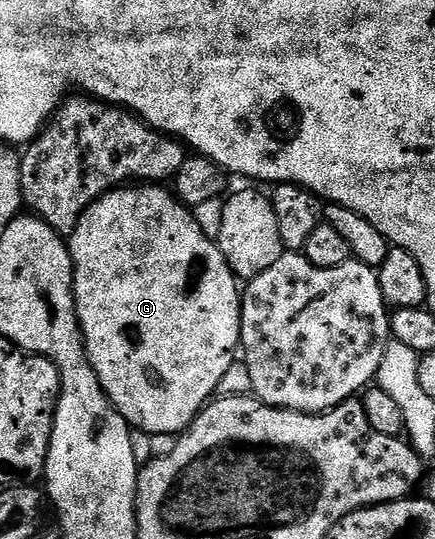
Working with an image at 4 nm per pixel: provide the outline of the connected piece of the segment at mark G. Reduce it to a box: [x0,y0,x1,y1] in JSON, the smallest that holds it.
[69,184,241,434]

